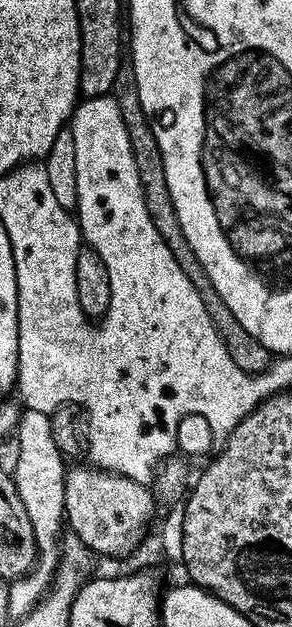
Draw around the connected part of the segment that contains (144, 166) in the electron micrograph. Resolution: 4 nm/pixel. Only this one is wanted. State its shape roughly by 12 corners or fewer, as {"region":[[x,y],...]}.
{"region":[[130,64],[113,86],[145,207],[189,275],[233,362],[267,372],[271,350],[249,335],[201,267],[165,183],[163,157]]}

